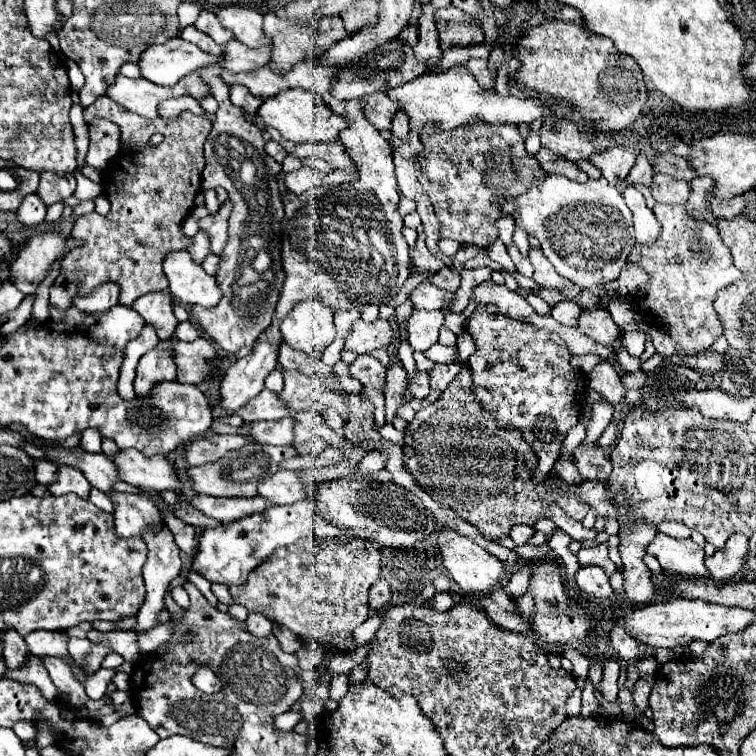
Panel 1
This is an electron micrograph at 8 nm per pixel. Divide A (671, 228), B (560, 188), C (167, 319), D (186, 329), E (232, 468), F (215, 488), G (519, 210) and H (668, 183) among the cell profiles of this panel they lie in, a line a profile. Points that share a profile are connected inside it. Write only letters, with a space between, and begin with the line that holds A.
A
B G
C
D
E F
H

